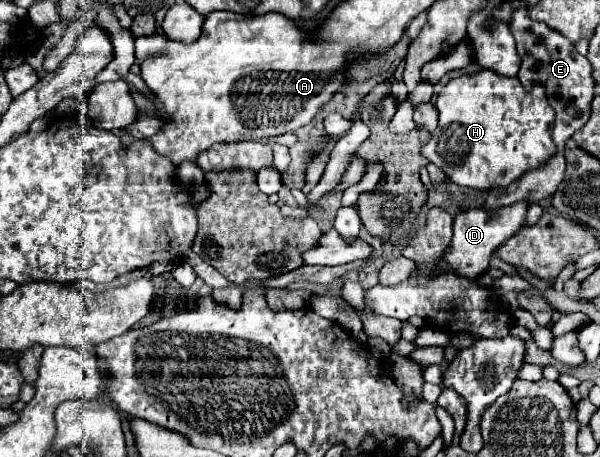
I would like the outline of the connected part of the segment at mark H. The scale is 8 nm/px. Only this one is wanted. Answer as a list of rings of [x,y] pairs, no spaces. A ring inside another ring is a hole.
[[[483,69],[477,75],[451,79],[441,89],[435,107],[439,111],[439,127],[421,147],[421,153],[435,163],[451,183],[479,191],[507,187],[555,155],[551,137],[555,111],[547,103],[541,85],[525,91],[519,79]]]

